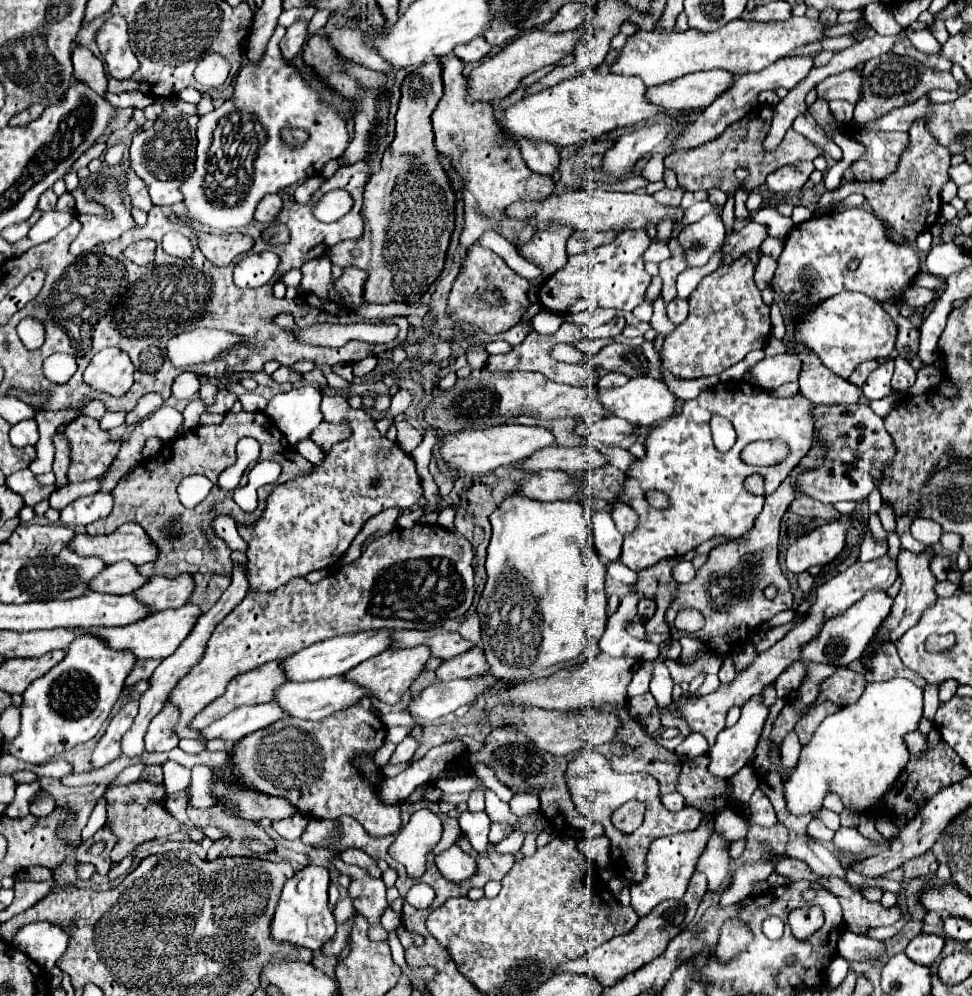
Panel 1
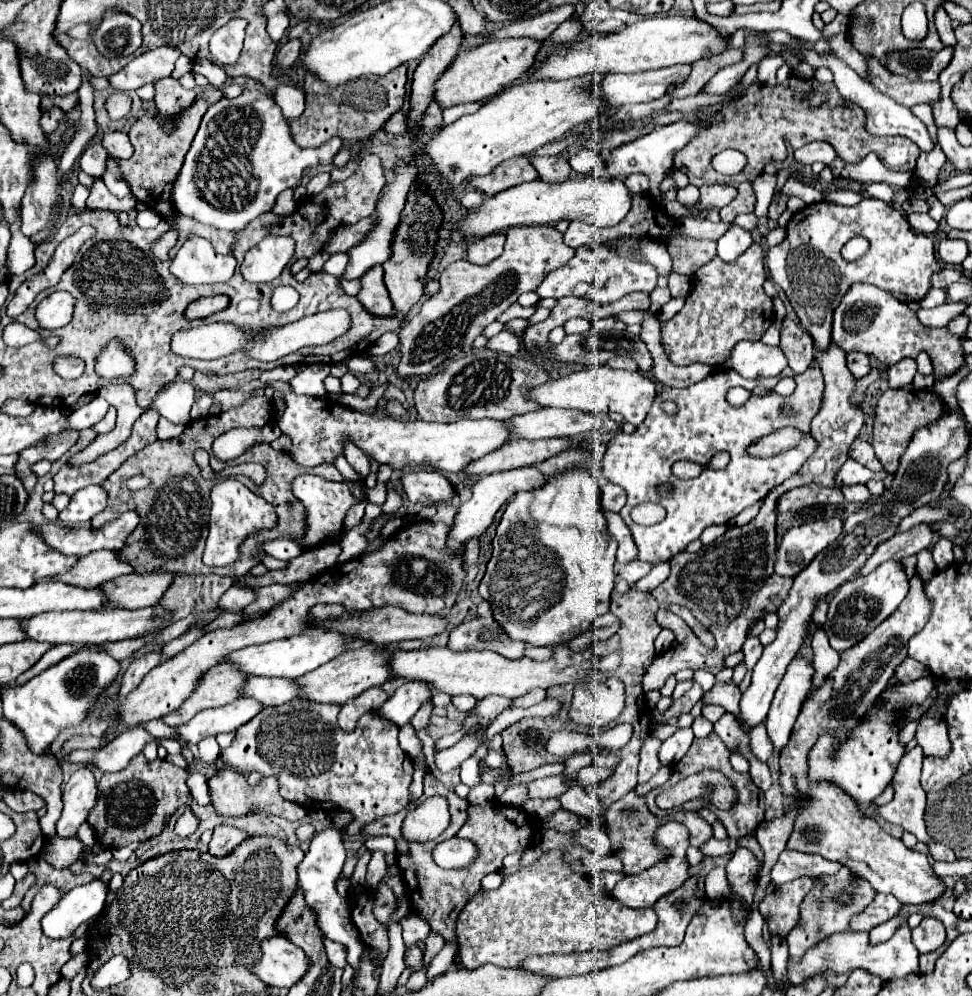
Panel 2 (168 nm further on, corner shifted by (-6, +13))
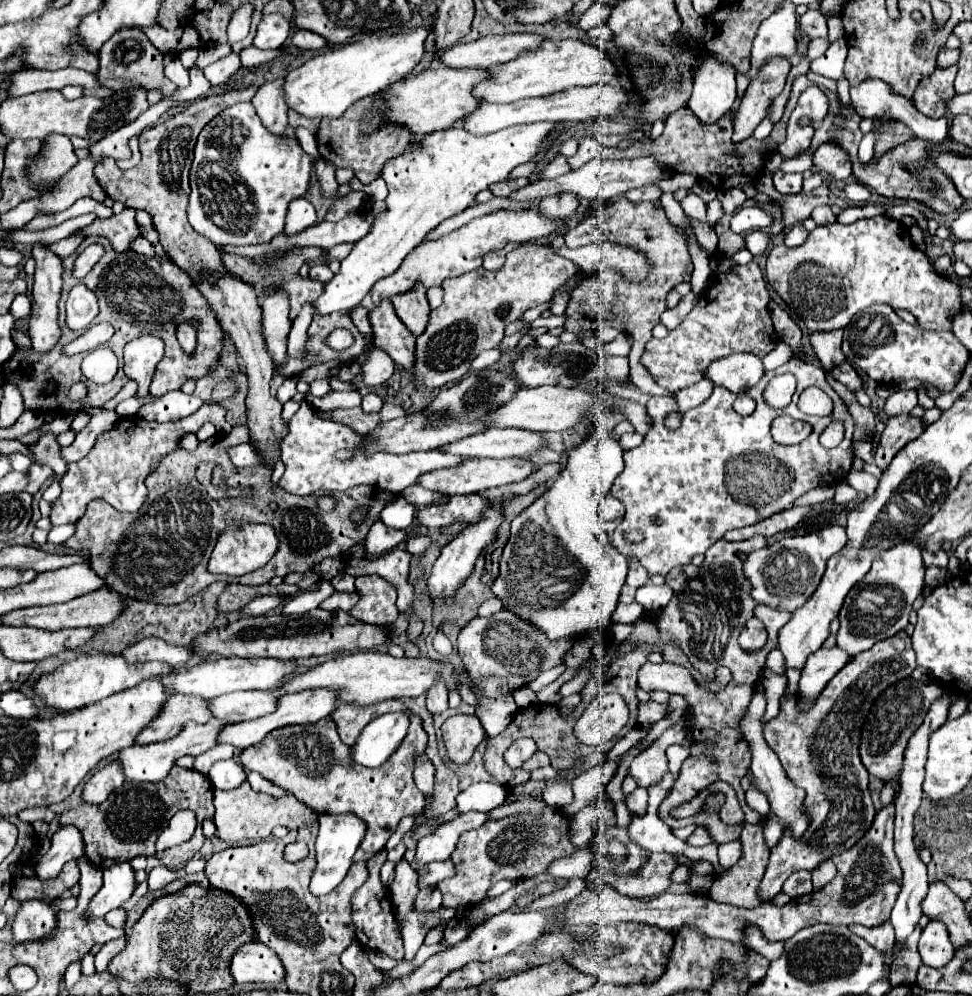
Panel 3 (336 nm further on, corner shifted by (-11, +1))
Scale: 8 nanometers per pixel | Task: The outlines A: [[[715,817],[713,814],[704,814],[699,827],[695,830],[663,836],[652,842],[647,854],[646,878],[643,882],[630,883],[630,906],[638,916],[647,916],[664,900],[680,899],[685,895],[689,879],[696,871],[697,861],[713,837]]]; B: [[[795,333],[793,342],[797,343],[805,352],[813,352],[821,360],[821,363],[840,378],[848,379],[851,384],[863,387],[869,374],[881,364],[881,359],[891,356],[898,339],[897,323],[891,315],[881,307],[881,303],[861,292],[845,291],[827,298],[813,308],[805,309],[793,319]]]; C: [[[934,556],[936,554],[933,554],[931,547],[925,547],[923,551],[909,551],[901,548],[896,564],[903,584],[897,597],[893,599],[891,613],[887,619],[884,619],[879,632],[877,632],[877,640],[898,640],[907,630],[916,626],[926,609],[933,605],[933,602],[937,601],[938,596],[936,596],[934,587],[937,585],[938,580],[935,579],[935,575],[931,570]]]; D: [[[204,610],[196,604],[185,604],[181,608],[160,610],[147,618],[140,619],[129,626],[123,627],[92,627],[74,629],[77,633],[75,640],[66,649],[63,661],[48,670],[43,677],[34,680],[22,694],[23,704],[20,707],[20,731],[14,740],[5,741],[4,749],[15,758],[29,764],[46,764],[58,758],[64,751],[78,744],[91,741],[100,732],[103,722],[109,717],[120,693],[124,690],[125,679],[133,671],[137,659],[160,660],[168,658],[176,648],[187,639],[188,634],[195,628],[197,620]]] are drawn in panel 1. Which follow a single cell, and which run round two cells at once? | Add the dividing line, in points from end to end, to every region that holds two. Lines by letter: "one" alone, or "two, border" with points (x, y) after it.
A: one
B: two, border (880, 361), (878, 359), (862, 361), (849, 374), (848, 379)
C: one
D: two, border (77, 634), (80, 632), (92, 633), (111, 648), (128, 649), (137, 658)

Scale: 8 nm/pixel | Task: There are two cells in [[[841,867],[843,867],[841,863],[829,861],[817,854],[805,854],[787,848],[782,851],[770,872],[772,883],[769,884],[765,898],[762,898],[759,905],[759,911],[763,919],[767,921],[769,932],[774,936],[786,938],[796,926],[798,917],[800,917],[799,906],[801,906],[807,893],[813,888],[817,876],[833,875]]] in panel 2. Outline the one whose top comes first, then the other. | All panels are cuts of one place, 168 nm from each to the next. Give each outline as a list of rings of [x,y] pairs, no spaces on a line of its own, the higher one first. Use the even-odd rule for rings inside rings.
[[[785,849],[779,854],[778,861],[771,869],[773,883],[785,884],[798,877],[833,875],[843,865],[835,861],[821,858],[817,854],[805,854],[800,851]]]
[[[798,877],[785,884],[771,883],[762,898],[759,911],[767,921],[769,932],[774,936],[786,938],[794,929],[800,917],[801,903],[811,891],[816,878]]]

